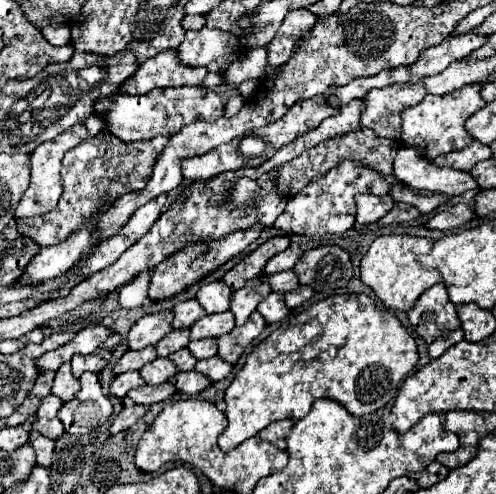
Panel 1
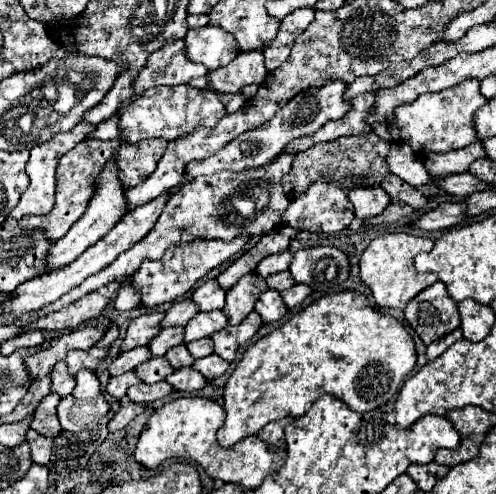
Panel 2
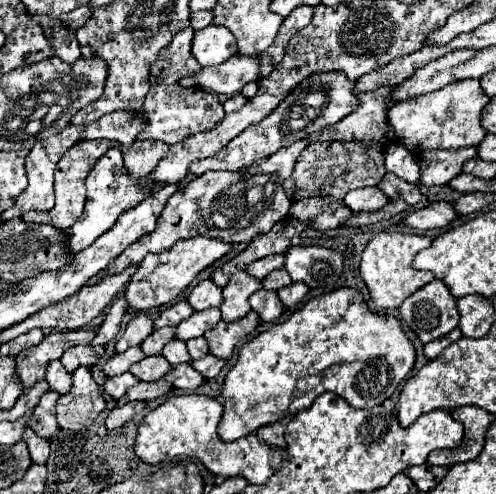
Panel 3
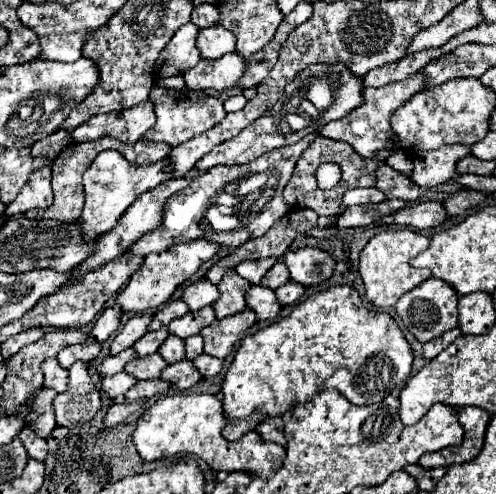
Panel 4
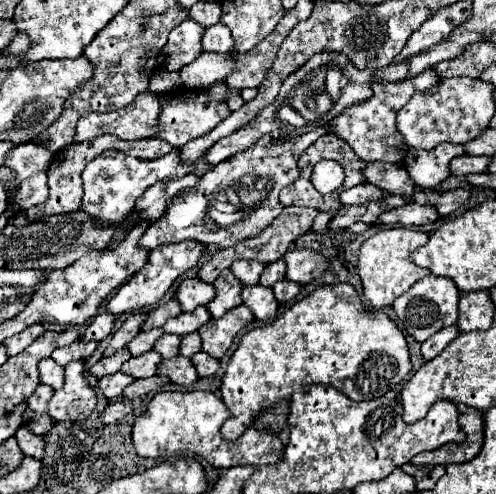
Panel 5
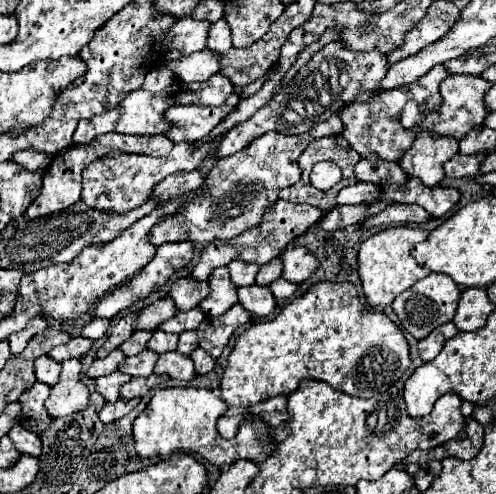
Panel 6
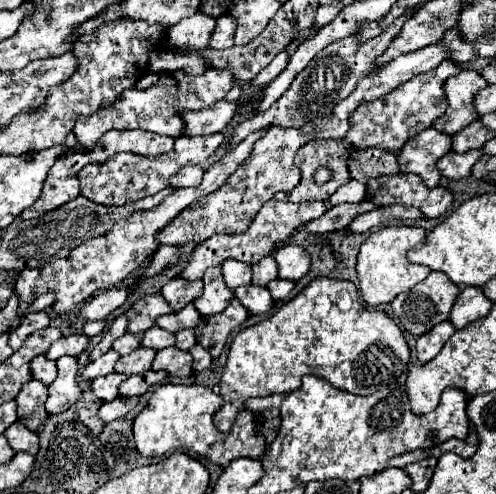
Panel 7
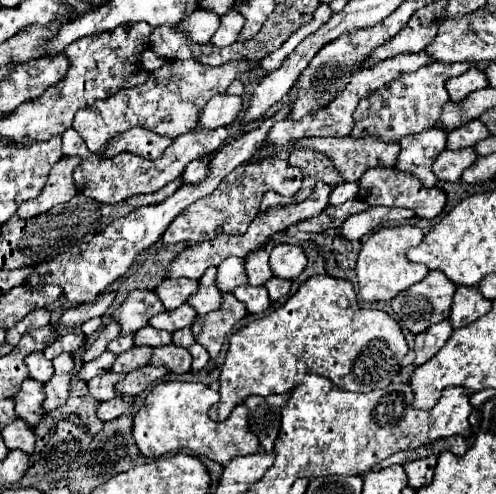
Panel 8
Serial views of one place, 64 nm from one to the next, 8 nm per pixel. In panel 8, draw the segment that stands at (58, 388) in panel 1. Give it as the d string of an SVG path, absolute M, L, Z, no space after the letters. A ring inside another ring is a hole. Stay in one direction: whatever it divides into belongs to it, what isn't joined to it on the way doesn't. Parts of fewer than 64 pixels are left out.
M32 352L28 358L24 358L24 364L28 366L28 376L38 380L38 382L46 382L52 378L54 374L54 368L52 368L52 362L44 358L42 352Z

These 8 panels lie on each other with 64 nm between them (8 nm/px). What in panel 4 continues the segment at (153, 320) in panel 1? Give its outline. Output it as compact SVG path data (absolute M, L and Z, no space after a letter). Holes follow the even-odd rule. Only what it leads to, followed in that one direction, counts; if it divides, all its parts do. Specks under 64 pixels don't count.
M136 314L134 318L130 318L124 328L118 332L118 336L112 340L112 346L110 346L110 356L112 354L118 354L126 348L130 348L140 336L144 336L148 332L148 324L150 324L152 316L148 314Z

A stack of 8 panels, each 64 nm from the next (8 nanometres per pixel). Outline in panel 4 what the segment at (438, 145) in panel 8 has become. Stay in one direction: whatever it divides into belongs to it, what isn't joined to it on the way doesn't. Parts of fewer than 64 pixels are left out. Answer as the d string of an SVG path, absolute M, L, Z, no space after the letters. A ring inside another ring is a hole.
M444 146L438 150L416 152L412 156L412 182L422 188L432 188L444 184L456 174L456 160L470 154L470 146Z

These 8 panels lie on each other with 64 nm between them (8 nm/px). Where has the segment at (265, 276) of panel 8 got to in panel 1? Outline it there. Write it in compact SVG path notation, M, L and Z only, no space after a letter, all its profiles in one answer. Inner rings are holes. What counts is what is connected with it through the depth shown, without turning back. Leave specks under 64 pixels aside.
M286 270L286 272L278 272L278 274L272 274L268 276L268 282L272 286L272 290L276 292L290 292L292 288L298 288L298 278L292 270Z

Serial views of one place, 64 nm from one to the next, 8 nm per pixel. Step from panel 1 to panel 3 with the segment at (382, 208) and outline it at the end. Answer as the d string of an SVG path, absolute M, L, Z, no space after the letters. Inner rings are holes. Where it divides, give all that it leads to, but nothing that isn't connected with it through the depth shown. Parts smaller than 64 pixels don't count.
M358 188L358 190L352 190L346 194L344 198L344 204L358 212L358 210L368 210L368 212L374 212L374 210L380 210L384 204L388 202L388 196L380 190L380 188Z

